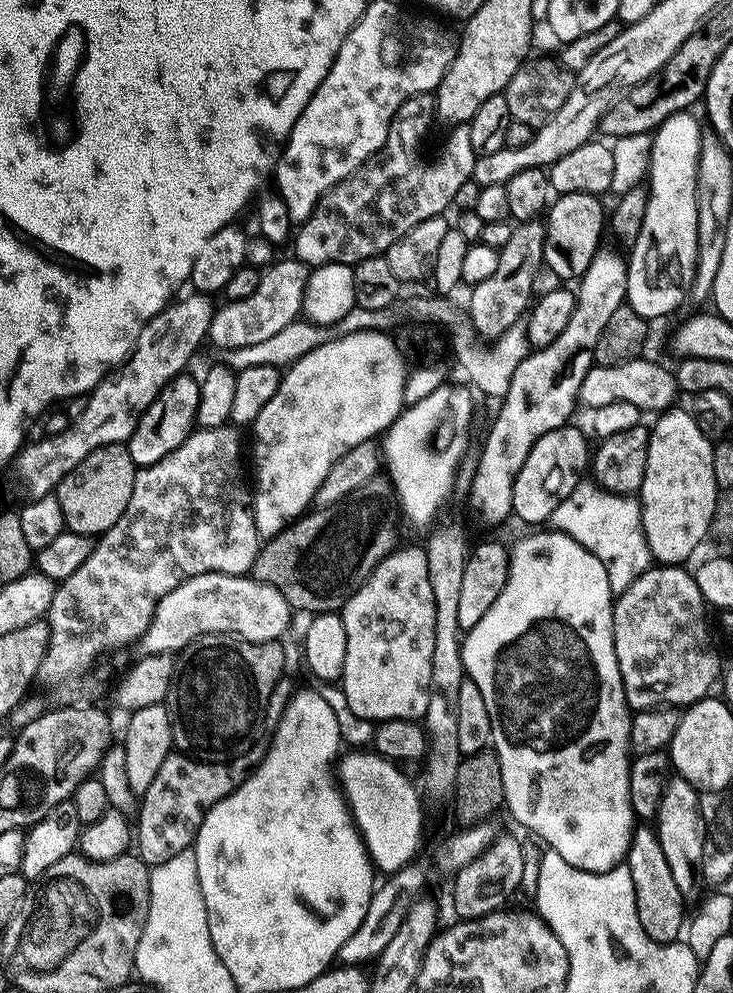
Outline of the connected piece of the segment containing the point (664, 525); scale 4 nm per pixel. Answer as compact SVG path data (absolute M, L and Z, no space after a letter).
M673 406L655 417L656 425L651 425L648 437L650 446L646 454L646 474L638 493L640 501L640 522L644 528L644 538L652 552L653 561L664 566L680 566L692 556L692 551L708 536L708 527L716 516L716 495L714 482L713 441L698 430L694 418L683 406Z

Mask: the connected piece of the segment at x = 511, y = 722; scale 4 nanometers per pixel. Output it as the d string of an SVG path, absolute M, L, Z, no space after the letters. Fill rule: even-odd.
M536 530L533 536L524 536L510 548L508 581L502 586L502 594L494 598L494 606L486 610L482 622L478 626L467 629L460 649L467 679L482 690L482 699L486 701L486 710L490 713L491 751L501 766L502 786L506 809L524 828L529 828L531 835L541 845L551 851L562 854L570 866L587 872L608 872L625 863L628 848L632 845L634 817L630 806L630 730L633 713L626 702L626 694L622 686L622 674L618 670L618 658L614 654L614 634L612 633L612 605L614 593L610 590L610 578L606 578L606 566L590 550L576 544L564 532Z

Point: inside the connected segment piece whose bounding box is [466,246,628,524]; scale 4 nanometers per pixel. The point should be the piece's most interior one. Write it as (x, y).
(543, 391)

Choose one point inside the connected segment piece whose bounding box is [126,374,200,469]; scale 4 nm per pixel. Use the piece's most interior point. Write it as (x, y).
(169, 420)

